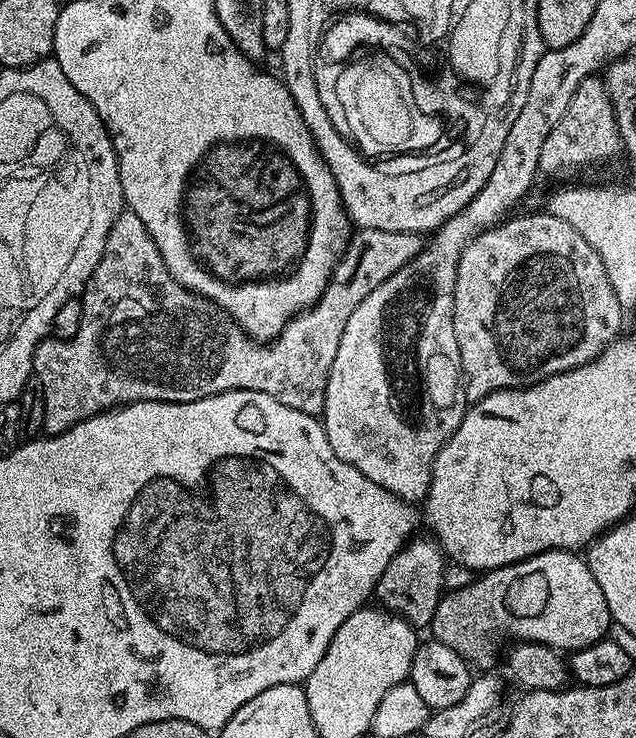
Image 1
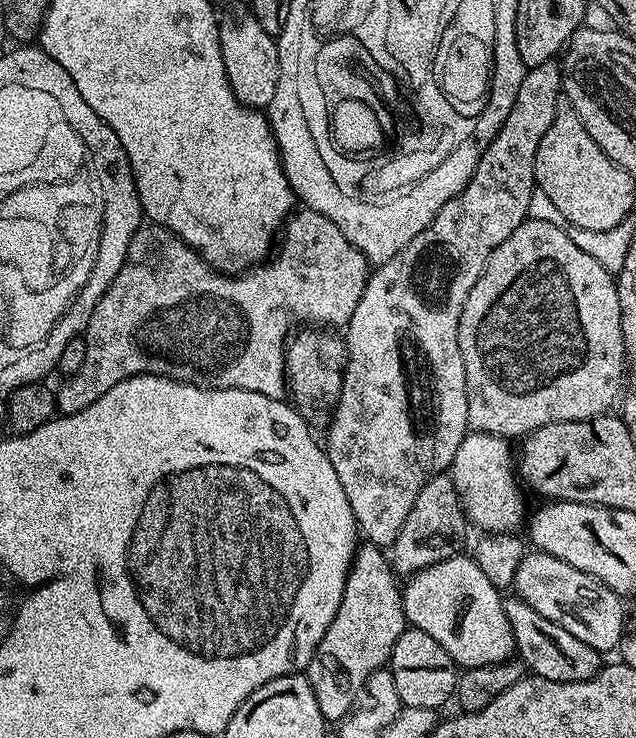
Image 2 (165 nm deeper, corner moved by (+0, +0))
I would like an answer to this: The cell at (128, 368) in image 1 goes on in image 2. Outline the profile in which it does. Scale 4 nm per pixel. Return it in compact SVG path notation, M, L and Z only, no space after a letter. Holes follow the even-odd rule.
M301 207L285 223L282 235L278 240L278 247L271 253L270 259L239 274L225 274L216 271L185 240L175 236L170 229L163 228L161 224L145 223L134 234L134 238L130 242L122 270L114 278L114 282L108 287L106 294L102 294L102 302L98 302L98 306L94 308L94 314L82 337L86 346L86 362L82 364L82 370L78 370L78 374L67 377L63 381L64 385L58 388L56 407L65 416L80 412L98 398L102 398L102 394L106 394L106 390L118 386L118 382L135 376L168 376L172 380L180 380L184 384L196 384L200 388L237 388L238 390L250 390L254 394L262 394L271 400L284 400L286 396L284 357L286 355L286 341L289 339L290 333L297 326L304 326L309 322L316 326L347 325L362 298L369 275L370 265L367 258L348 241L346 234L342 234L342 230L338 230L338 226L334 226L334 222L330 222L330 218L306 207Z

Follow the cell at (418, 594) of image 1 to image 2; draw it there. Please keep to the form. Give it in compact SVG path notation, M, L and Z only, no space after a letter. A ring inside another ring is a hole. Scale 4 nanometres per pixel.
M451 475L430 478L426 486L418 490L418 498L414 498L414 506L410 514L406 514L406 522L402 522L402 530L398 530L396 541L392 543L392 571L397 577L407 578L426 566L457 555L463 549L460 547L468 536L468 528L470 524L464 515L464 507L460 505L460 495Z

